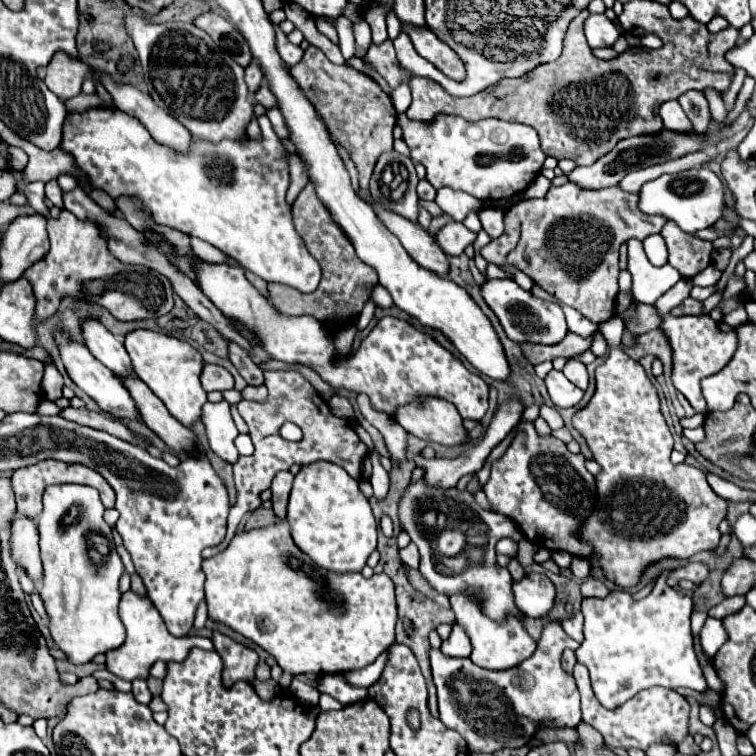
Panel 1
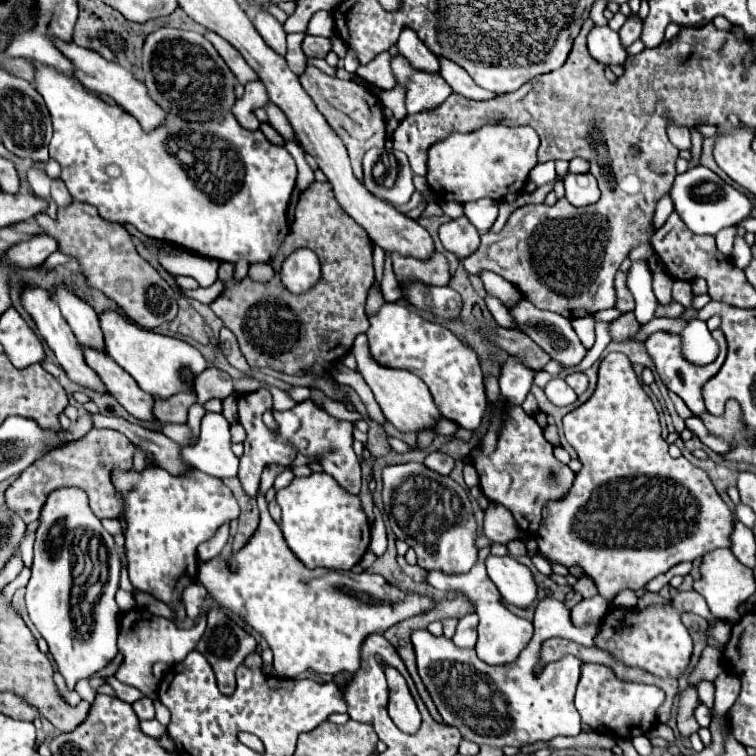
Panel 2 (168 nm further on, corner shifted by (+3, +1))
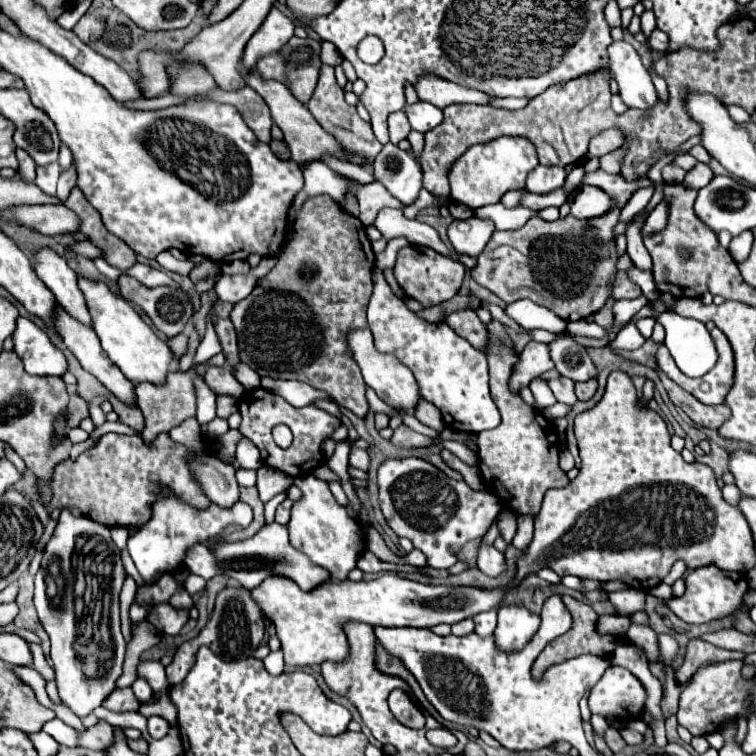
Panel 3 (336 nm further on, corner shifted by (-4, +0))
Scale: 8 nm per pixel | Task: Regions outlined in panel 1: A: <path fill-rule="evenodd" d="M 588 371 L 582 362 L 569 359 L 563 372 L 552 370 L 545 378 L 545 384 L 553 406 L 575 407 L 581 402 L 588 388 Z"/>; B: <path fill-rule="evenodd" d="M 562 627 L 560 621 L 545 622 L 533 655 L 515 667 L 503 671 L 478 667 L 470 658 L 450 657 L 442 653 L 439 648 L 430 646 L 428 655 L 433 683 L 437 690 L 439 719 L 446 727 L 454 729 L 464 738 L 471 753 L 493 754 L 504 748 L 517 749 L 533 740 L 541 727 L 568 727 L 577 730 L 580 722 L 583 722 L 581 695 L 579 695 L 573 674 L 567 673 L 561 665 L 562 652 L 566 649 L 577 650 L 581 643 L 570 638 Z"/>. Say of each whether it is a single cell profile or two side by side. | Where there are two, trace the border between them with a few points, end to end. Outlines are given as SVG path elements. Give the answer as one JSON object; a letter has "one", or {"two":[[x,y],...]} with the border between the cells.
{"A":{"two":[[563,372],[576,387],[584,391]]},"B":"one"}

